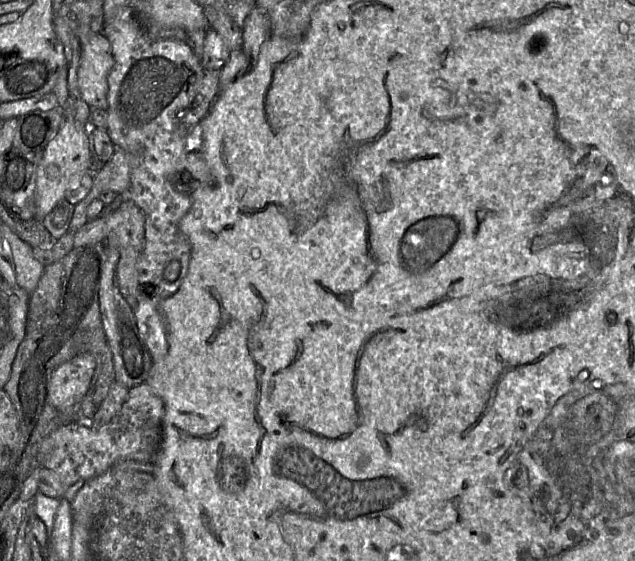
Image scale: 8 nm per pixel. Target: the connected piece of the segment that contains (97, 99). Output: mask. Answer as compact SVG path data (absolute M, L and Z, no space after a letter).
M103 33L91 36L81 45L78 86L90 108L107 110L108 75L113 66L112 47Z

